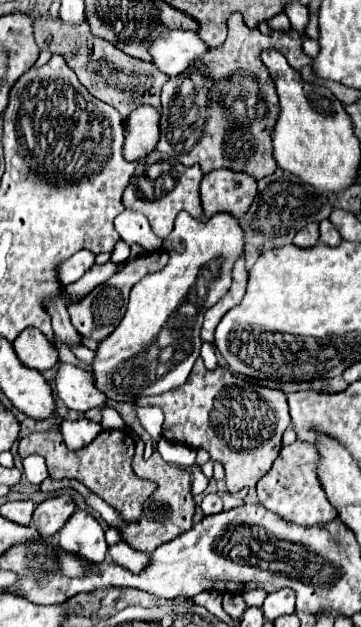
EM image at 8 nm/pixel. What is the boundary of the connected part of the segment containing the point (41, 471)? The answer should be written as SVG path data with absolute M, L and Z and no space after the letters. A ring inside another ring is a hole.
M27 456L23 460L23 468L25 468L25 476L31 484L41 484L47 478L47 466L45 466L43 456Z

